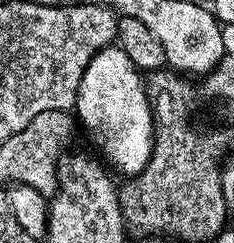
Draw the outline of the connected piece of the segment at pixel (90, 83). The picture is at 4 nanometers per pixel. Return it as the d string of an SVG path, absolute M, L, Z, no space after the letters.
M117 46L103 48L89 62L89 66L85 66L85 74L81 78L81 86L77 90L74 111L77 113L77 120L81 128L87 131L88 138L95 143L96 150L94 149L94 151L108 165L113 164L116 173L119 171L123 178L130 178L137 176L141 170L145 170L155 145L155 117L151 114L151 98L147 94L144 77L139 69L133 66L133 62L129 62L125 50L121 50Z

